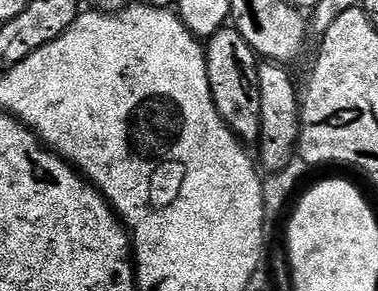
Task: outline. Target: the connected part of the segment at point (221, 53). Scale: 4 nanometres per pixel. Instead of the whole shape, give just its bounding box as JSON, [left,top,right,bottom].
[204,25,261,144]

